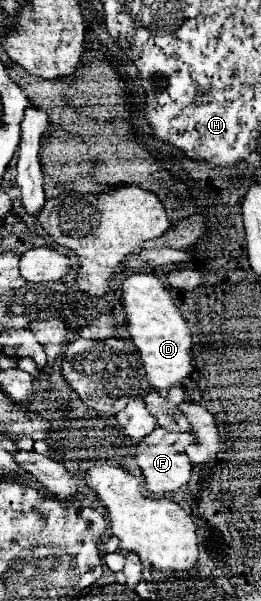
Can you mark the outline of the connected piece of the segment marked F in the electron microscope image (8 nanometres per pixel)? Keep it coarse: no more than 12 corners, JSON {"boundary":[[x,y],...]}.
{"boundary":[[156,427],[138,443],[150,493],[190,481],[192,433]]}

